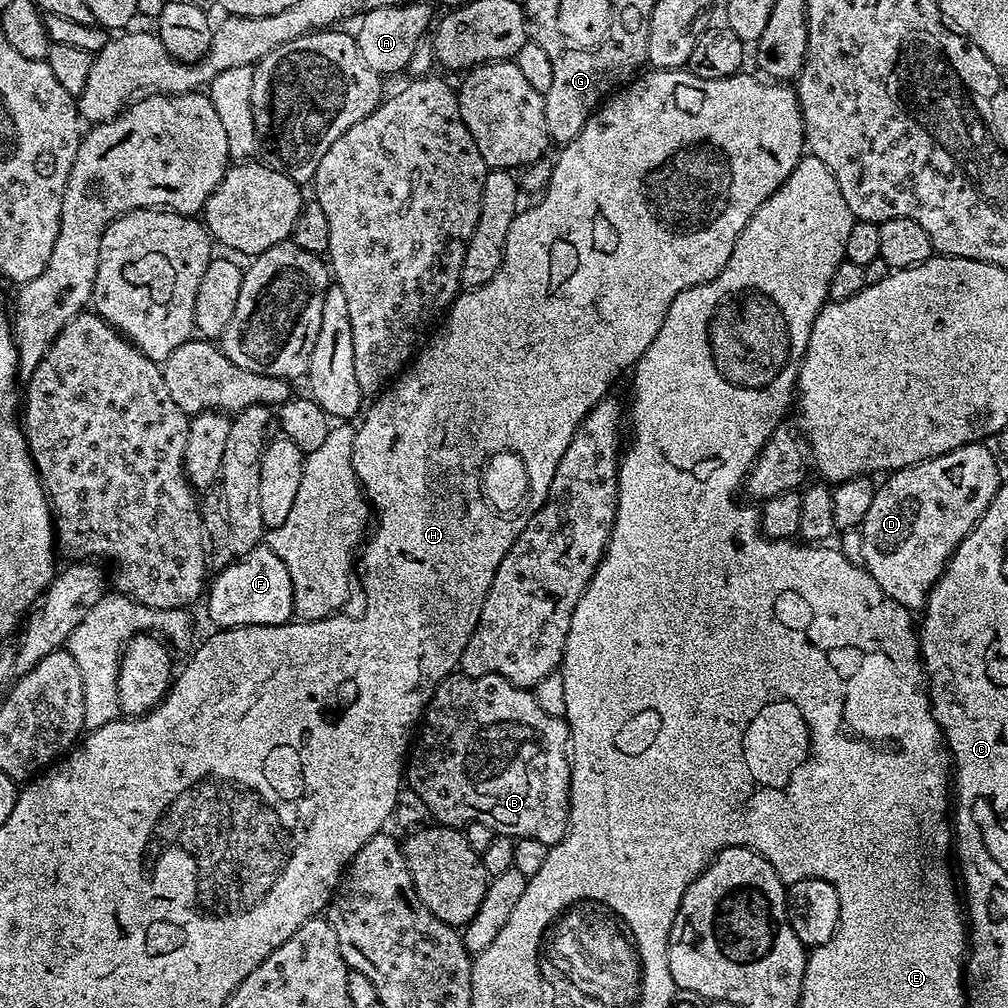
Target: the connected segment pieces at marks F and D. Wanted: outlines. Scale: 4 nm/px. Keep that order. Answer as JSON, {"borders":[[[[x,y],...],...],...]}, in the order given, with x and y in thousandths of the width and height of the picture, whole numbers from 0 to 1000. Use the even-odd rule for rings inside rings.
{"borders":[[[[268,542],[248,546],[213,568],[204,595],[210,598],[210,615],[215,624],[235,623],[241,619],[284,619],[292,611],[292,581],[288,577],[288,565],[284,565],[284,558],[272,551]]],[[[976,438],[959,440],[925,456],[894,464],[892,468],[884,469],[877,481],[874,479],[870,483],[867,498],[863,498],[863,506],[859,506],[857,519],[852,523],[855,530],[856,563],[860,563],[867,577],[871,577],[879,590],[887,593],[887,597],[896,603],[916,604],[921,595],[921,586],[937,568],[937,562],[944,553],[944,548],[968,521],[970,514],[974,514],[978,502],[982,502],[986,490],[992,484],[994,473],[992,464],[988,461],[990,452],[980,442]]]]}

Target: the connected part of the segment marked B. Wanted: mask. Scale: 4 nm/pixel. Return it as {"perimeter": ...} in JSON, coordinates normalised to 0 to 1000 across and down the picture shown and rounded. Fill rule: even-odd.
{"perimeter":[[[483,667],[480,671],[461,671],[449,669],[441,673],[431,685],[427,696],[421,702],[421,708],[417,711],[415,725],[411,730],[411,737],[407,742],[407,749],[403,754],[403,778],[423,796],[428,813],[434,818],[445,821],[459,822],[461,817],[470,815],[482,815],[491,825],[497,829],[509,831],[534,831],[534,835],[542,838],[550,838],[563,825],[563,805],[565,804],[565,768],[567,767],[567,755],[565,753],[565,735],[563,733],[563,716],[555,710],[542,708],[538,700],[534,700],[531,686],[516,683],[507,679],[502,673],[498,673],[489,667]]]}

